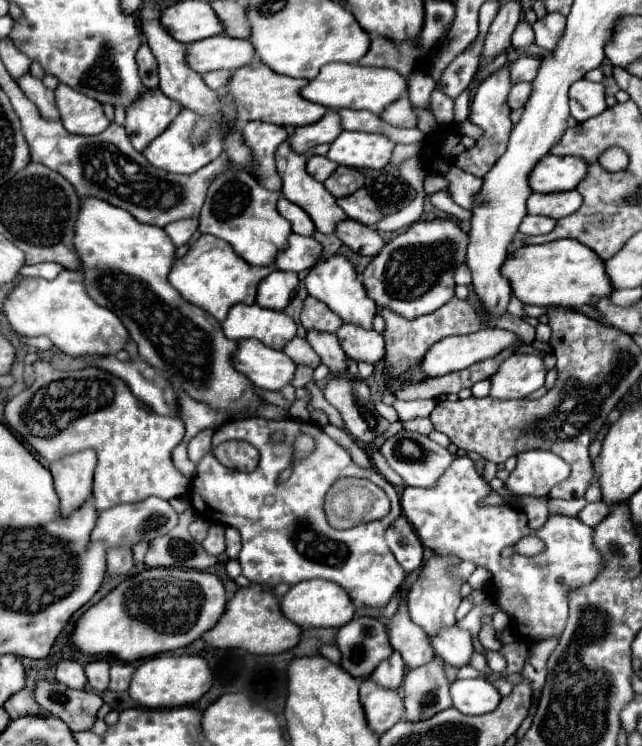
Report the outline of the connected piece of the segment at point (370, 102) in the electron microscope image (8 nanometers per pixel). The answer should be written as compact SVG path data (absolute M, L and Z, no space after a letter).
M326 64L320 74L308 82L302 96L310 102L318 102L326 108L350 108L350 110L370 110L382 114L392 102L396 102L408 88L404 76L392 68L370 68L360 64Z

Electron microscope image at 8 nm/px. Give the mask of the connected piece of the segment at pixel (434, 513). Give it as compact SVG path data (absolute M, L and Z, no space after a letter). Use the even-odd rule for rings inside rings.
M456 456L450 468L438 478L438 482L432 488L406 488L402 494L402 512L410 520L410 524L416 528L420 540L424 546L438 554L454 554L460 560L470 560L476 566L486 566L492 574L492 588L496 590L496 600L500 602L502 610L508 612L512 618L514 628L524 638L550 638L562 634L568 618L568 596L572 590L578 590L586 584L590 584L600 570L604 568L602 554L594 546L594 528L586 526L578 518L570 516L550 516L548 522L540 530L530 530L526 514L522 510L516 510L508 504L502 506L486 506L482 500L492 492L490 484L478 476L474 462L466 456ZM524 536L536 536L544 542L546 550L536 556L522 556L518 552L512 552L510 548Z

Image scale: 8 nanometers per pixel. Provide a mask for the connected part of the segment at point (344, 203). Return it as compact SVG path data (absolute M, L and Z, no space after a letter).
M360 188L358 192L346 198L338 198L338 206L346 212L348 218L354 218L366 226L374 226L384 218L384 212L378 208L378 204L366 192L366 188Z

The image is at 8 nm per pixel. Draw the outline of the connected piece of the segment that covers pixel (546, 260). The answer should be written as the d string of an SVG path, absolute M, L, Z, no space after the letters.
M572 238L540 246L522 246L514 250L502 266L502 274L510 280L512 292L522 304L574 308L596 304L600 298L610 296L614 290L606 274L604 260L598 258L598 254L594 254L588 246Z

